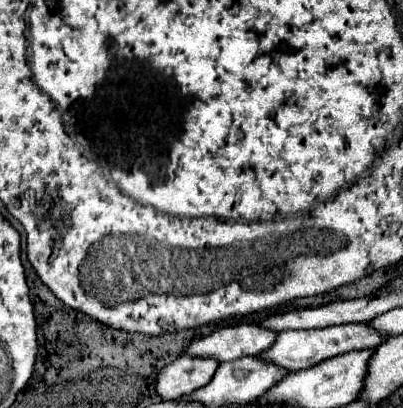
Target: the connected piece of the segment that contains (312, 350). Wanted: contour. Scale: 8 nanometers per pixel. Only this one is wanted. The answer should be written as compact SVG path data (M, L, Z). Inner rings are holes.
M347 323L347 327L323 327L323 329L311 329L311 331L279 331L275 345L259 353L259 357L269 363L281 365L289 371L301 371L353 349L375 349L379 347L379 343L383 343L383 339L379 339L379 335L375 335L375 331L367 327L367 323Z

